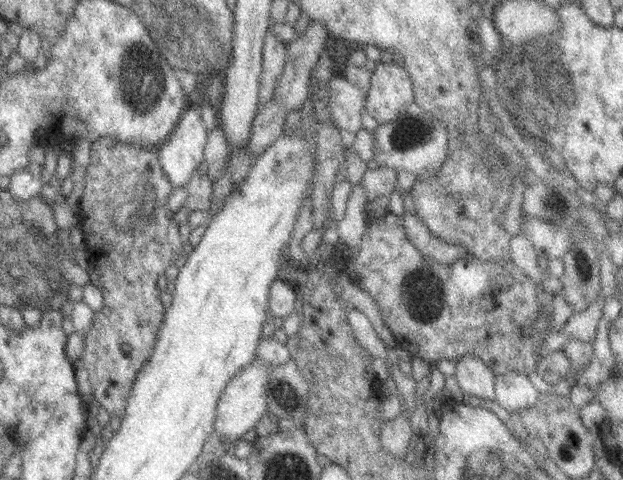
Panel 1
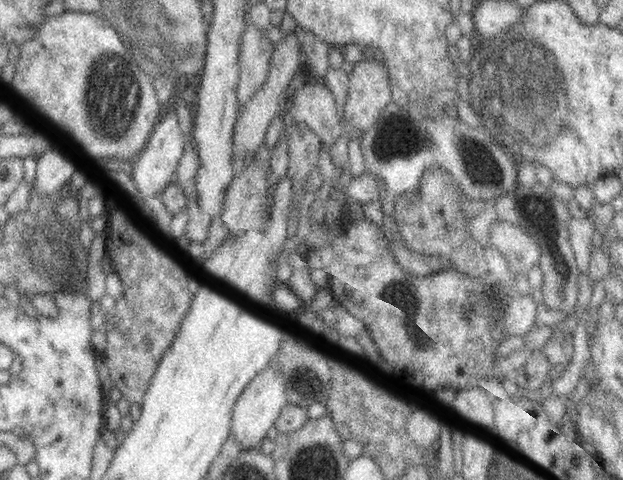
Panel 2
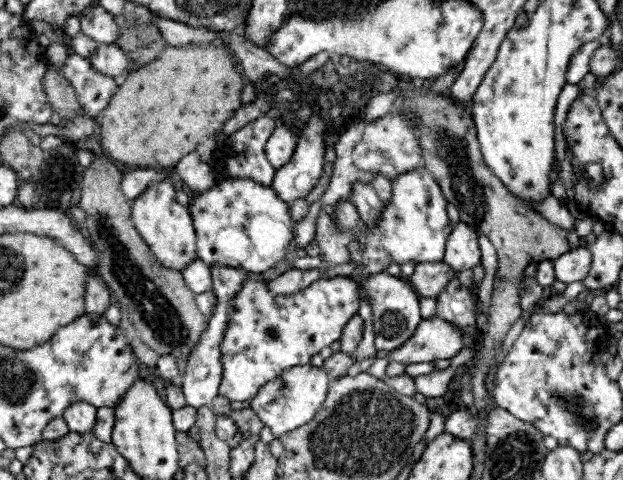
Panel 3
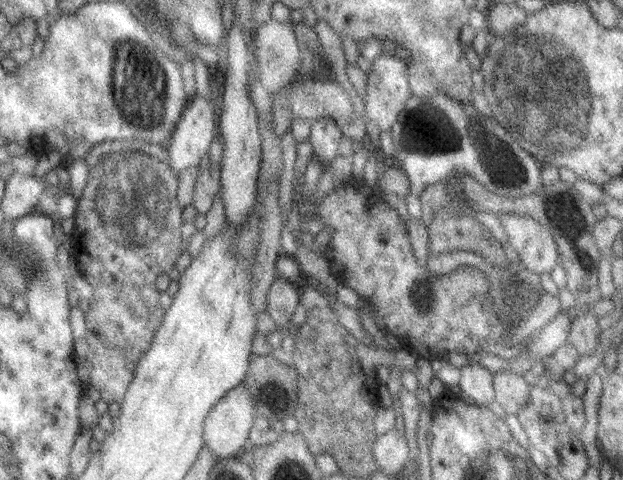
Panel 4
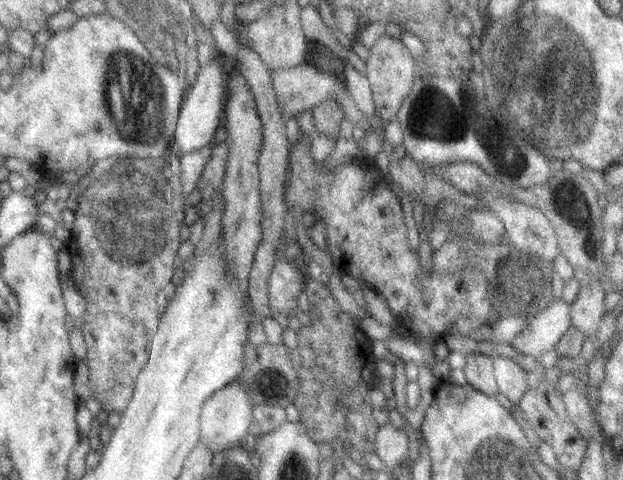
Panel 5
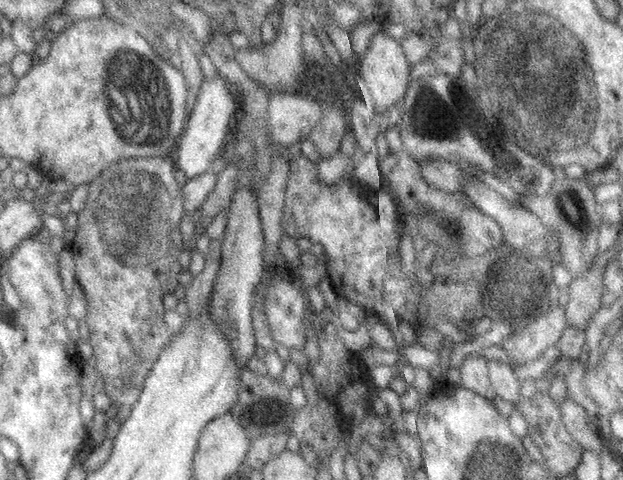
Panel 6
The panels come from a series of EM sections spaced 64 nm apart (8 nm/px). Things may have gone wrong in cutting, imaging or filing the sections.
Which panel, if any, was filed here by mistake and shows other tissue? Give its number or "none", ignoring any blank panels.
3

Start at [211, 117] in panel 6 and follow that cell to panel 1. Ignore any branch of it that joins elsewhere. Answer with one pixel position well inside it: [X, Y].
[178, 157]

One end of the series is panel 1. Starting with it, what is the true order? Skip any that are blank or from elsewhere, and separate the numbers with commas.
1, 2, 4, 5, 6

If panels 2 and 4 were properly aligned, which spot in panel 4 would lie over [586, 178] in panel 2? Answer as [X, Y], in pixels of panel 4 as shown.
[606, 175]

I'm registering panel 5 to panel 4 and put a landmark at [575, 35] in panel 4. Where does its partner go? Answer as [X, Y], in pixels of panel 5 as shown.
[577, 21]

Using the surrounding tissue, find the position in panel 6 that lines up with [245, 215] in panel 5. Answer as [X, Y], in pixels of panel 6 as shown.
[246, 242]

